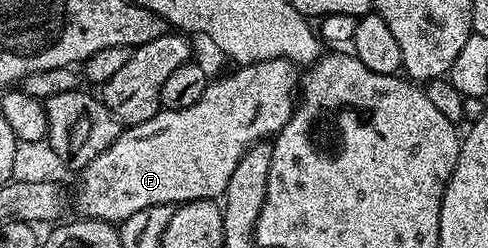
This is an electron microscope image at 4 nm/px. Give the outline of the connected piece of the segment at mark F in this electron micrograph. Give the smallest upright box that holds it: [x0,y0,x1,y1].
[72,58,300,224]

